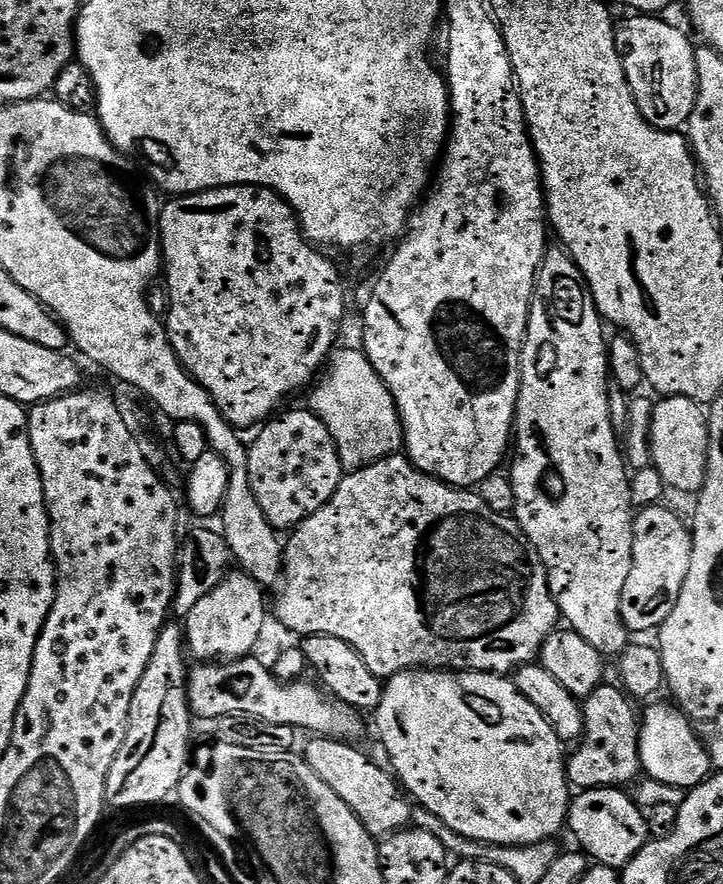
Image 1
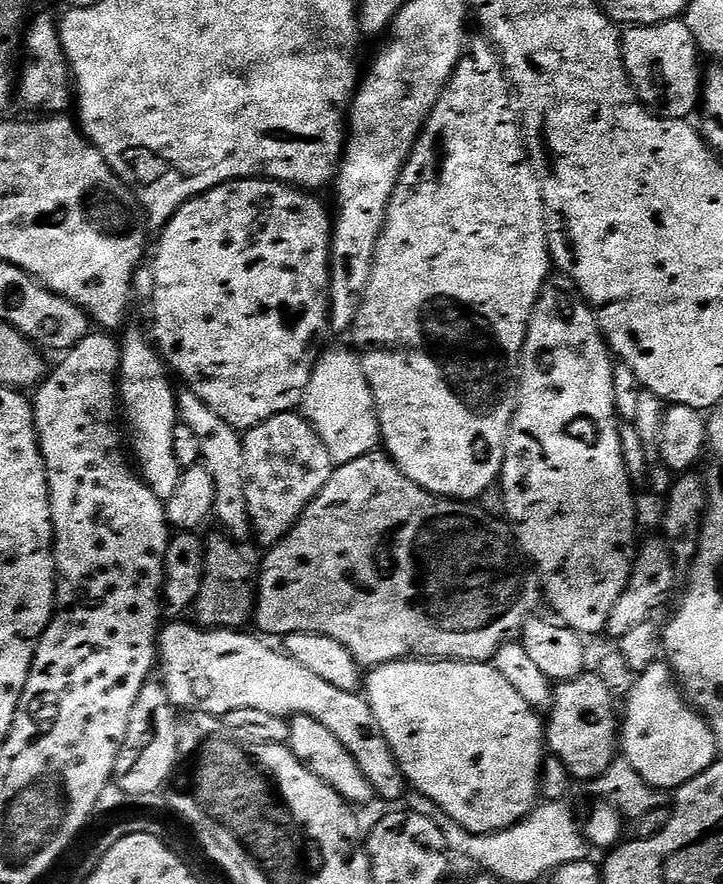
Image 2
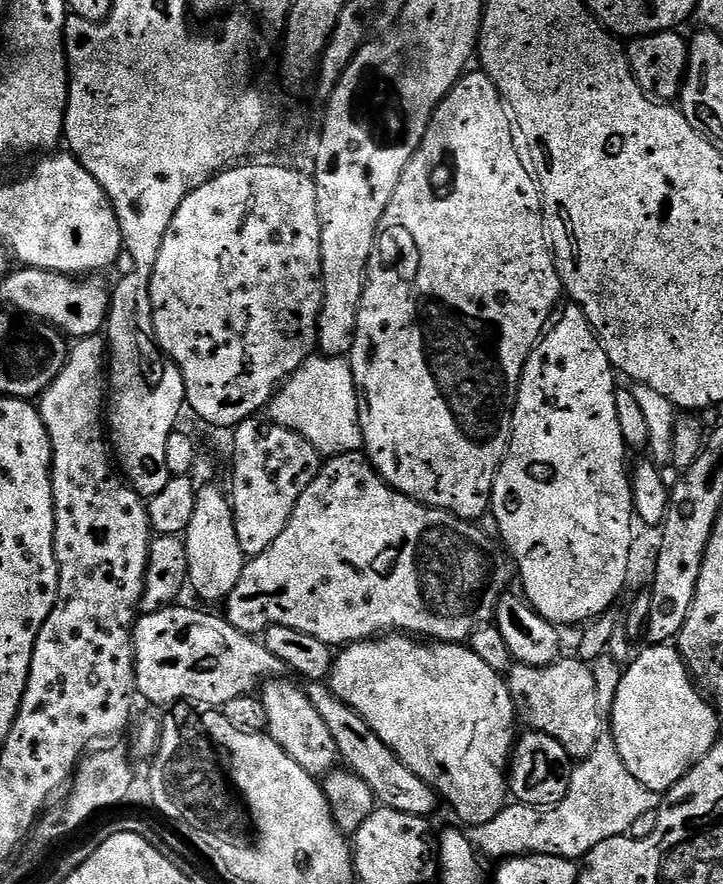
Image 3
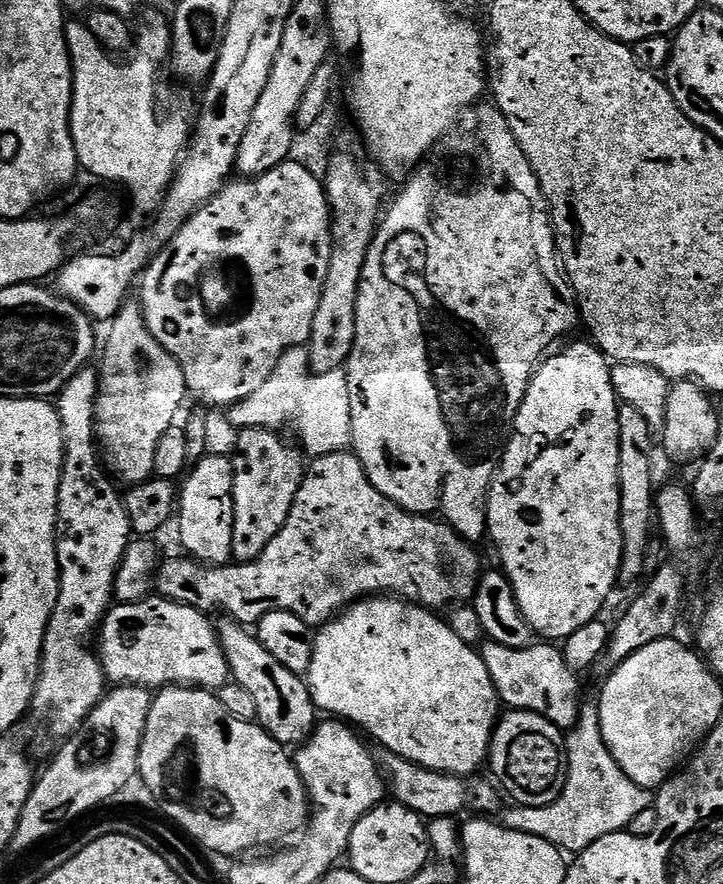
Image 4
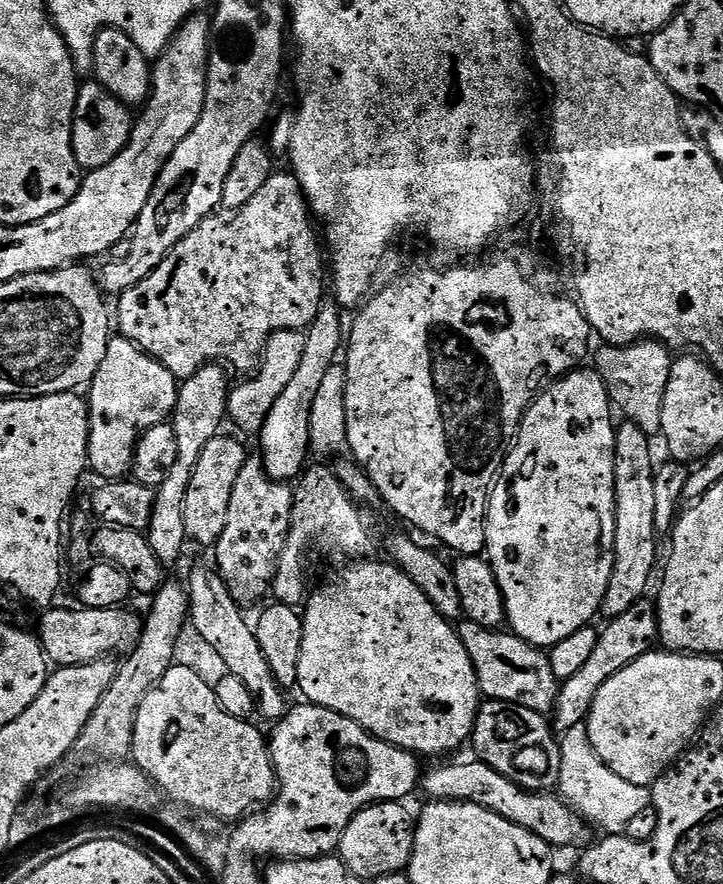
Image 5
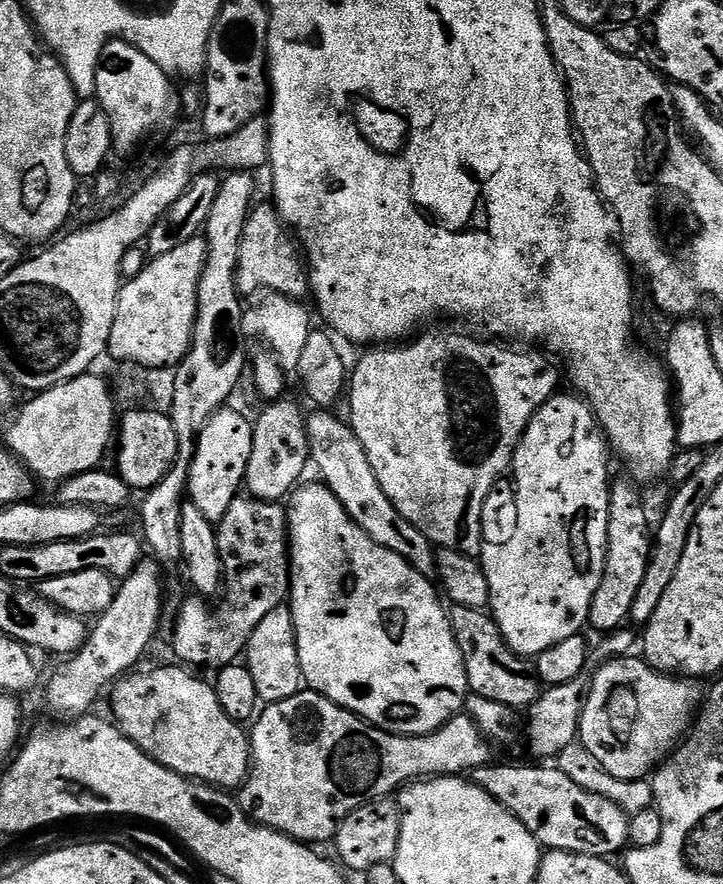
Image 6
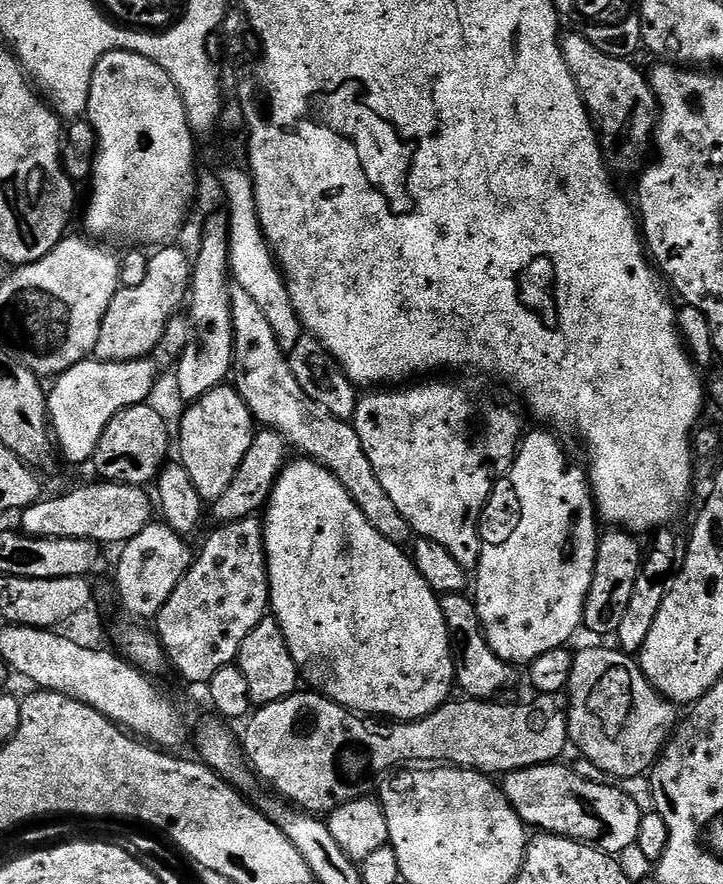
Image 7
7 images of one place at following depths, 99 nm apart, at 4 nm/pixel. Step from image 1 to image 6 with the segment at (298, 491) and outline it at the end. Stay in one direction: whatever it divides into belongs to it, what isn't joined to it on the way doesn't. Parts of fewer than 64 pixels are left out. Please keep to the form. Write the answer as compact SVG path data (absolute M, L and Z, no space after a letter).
M236 499L216 524L216 537L224 571L221 604L216 612L211 612L207 599L195 598L186 601L176 616L172 648L180 659L177 661L188 666L223 666L239 661L247 649L250 634L254 634L254 626L258 626L270 610L281 607L290 596L288 514L283 503Z

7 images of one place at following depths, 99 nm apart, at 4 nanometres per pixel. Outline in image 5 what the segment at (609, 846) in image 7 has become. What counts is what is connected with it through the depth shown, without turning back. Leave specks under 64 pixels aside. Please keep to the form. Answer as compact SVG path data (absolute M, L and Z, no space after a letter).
M477 758L470 760L469 764L444 764L441 768L430 769L429 772L427 769L422 776L422 792L428 795L427 799L461 800L467 804L477 804L530 830L557 849L572 848L575 844L585 843L583 840L587 838L588 832L590 833L589 825L584 817L574 812L559 795L522 789L483 761Z

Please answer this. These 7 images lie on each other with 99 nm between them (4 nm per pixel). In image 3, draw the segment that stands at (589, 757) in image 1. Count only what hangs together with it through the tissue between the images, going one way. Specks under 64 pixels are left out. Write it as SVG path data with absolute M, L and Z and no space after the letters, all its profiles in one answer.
M561 658L555 664L534 666L513 663L506 679L516 711L536 732L557 739L573 761L579 762L594 750L598 742L600 725L600 688L589 665L579 658Z

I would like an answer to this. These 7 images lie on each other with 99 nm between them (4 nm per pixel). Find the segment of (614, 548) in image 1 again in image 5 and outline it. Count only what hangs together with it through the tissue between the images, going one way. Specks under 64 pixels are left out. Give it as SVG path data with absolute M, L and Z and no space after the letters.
M577 370L549 384L528 408L524 420L520 424L520 432L508 450L508 457L500 467L500 475L496 477L492 491L488 497L488 518L484 525L486 530L486 559L492 565L498 578L498 586L502 586L504 599L504 615L507 627L513 636L530 642L536 648L550 649L562 638L570 638L574 630L582 630L593 623L596 612L604 607L606 586L610 586L610 570L614 566L614 514L616 513L616 495L614 494L614 462L616 461L616 430L612 424L614 405L609 400L606 386L595 370Z

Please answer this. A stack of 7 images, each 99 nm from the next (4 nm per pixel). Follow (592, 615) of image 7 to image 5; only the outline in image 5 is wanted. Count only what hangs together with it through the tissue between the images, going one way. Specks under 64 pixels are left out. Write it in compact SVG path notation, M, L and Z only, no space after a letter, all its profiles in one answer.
M624 422L616 430L616 461L614 462L614 566L610 570L610 586L604 595L605 617L626 614L630 606L645 599L652 571L656 568L656 543L654 528L654 480L657 469L652 464L650 438L639 426Z

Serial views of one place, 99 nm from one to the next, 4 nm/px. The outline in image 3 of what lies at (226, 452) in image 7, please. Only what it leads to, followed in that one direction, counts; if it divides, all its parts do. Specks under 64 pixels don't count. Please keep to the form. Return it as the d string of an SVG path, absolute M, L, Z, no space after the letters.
M213 482L196 490L194 515L182 537L188 558L188 584L208 606L216 606L212 604L227 599L238 586L238 578L242 578L246 563L242 546L238 546L238 534L234 534L234 514L229 493L225 489L223 492L218 485Z

